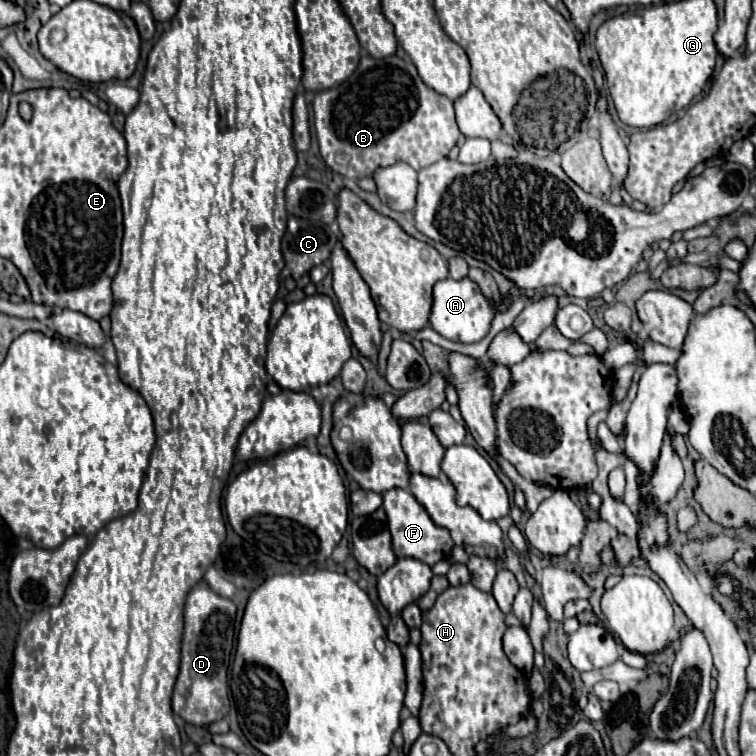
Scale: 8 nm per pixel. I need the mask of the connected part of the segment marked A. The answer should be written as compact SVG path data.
M447 277L445 281L437 281L437 285L433 287L433 307L431 307L429 321L439 335L451 341L477 343L489 333L495 311L507 311L511 307L511 301L513 299L509 295L503 297L503 301L487 299L481 293L481 289L477 289L477 283L471 281L469 277L463 277L463 279Z

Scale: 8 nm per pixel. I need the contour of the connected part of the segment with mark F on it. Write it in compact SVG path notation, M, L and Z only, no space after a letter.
M389 489L383 495L383 509L389 519L389 529L393 535L393 549L397 557L413 557L427 565L435 565L441 559L447 559L453 549L453 539L447 529L437 527L425 507L405 489Z

